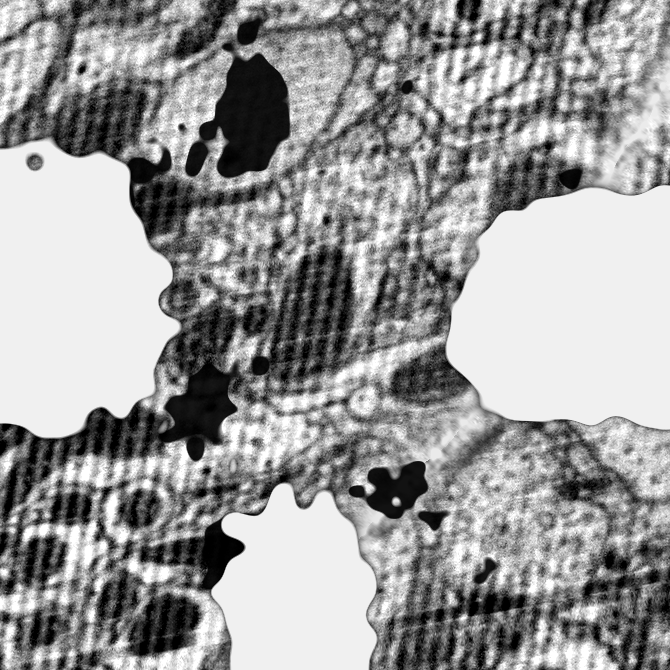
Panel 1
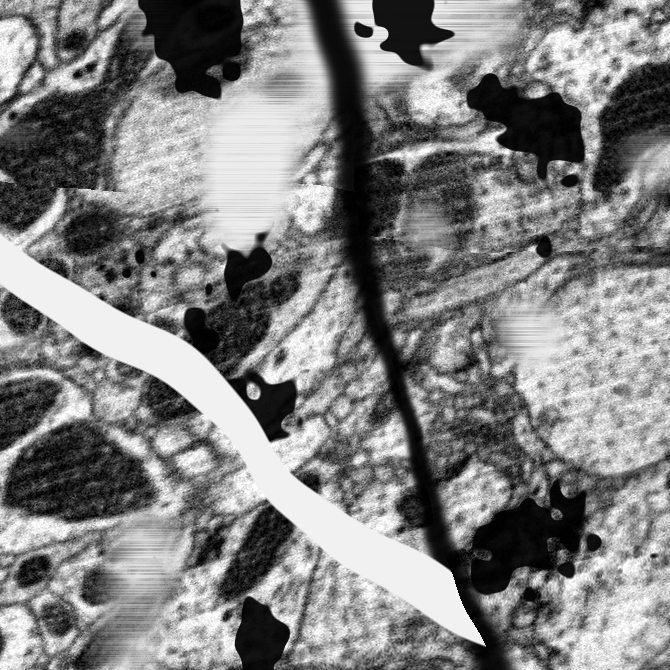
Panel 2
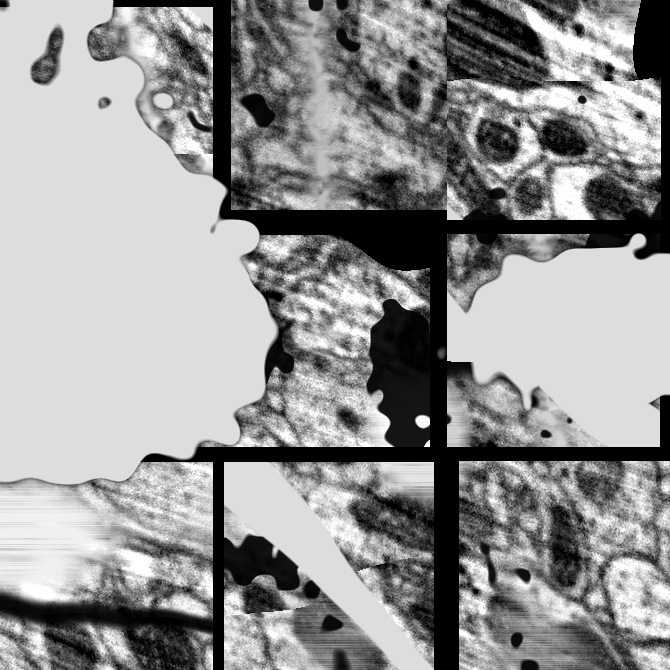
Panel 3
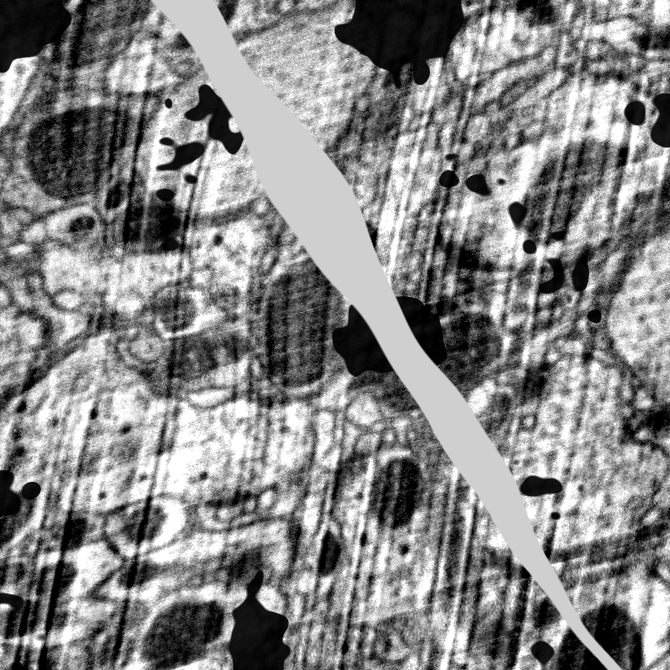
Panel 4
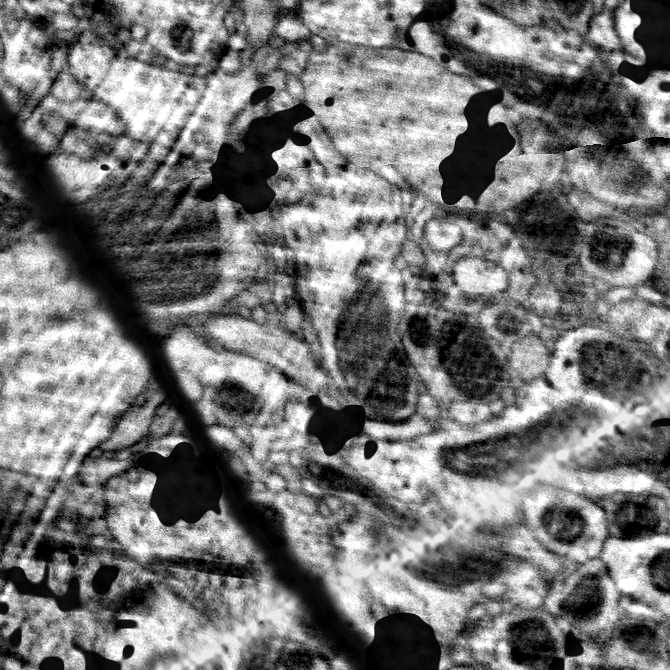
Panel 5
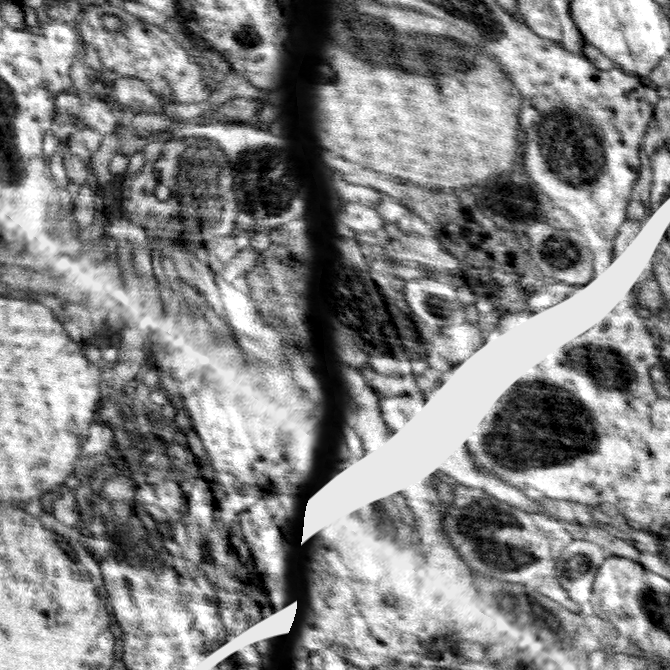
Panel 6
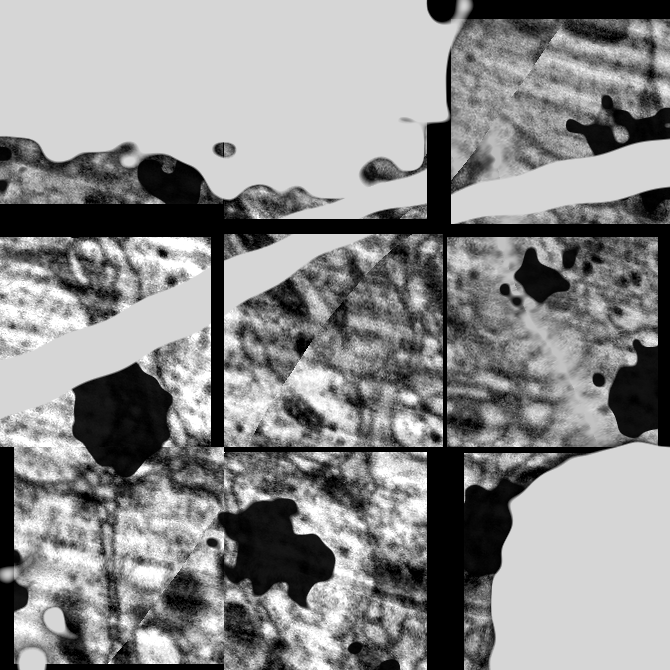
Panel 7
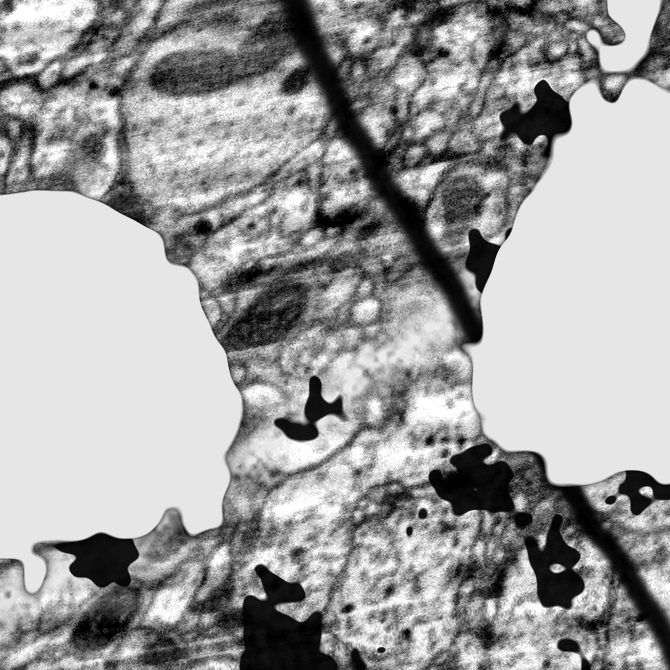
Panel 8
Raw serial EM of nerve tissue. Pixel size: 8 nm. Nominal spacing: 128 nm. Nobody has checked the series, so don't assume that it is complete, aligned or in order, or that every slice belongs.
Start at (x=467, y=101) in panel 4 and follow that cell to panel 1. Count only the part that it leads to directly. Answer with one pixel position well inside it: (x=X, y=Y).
(x=540, y=82)

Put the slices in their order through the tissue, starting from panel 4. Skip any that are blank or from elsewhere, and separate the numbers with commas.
4, 1, 5, 3, 2, 6, 8, 7

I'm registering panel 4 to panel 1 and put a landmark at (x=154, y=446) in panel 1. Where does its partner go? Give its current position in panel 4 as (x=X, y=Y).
(x=161, y=462)

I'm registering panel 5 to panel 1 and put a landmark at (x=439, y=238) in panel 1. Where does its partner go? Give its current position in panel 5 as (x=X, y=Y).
(x=252, y=255)

